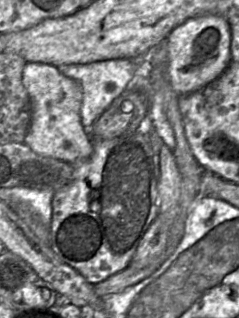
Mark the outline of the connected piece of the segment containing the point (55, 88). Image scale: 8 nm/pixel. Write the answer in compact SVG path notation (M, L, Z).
M27 62L22 73L22 83L31 103L31 121L25 136L25 144L39 155L71 165L87 160L93 152L93 142L88 129L81 123L83 93L80 85L65 76L56 66L38 62Z

